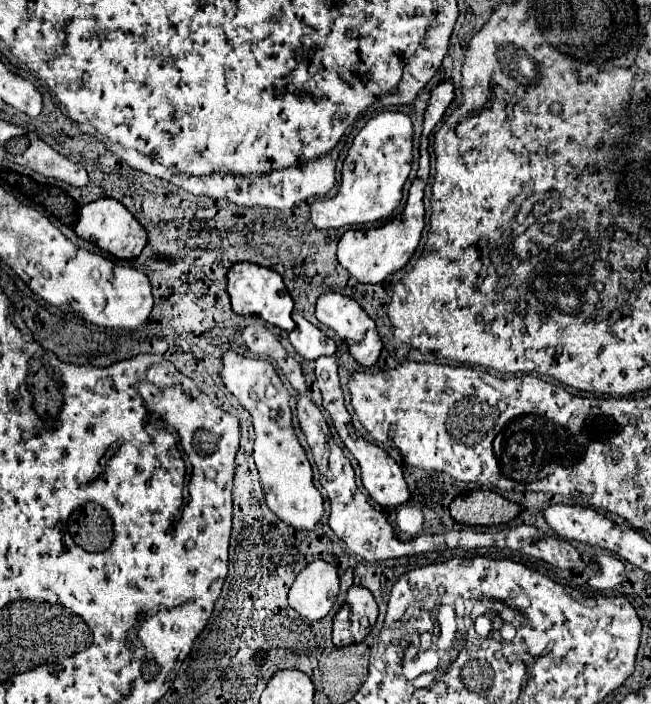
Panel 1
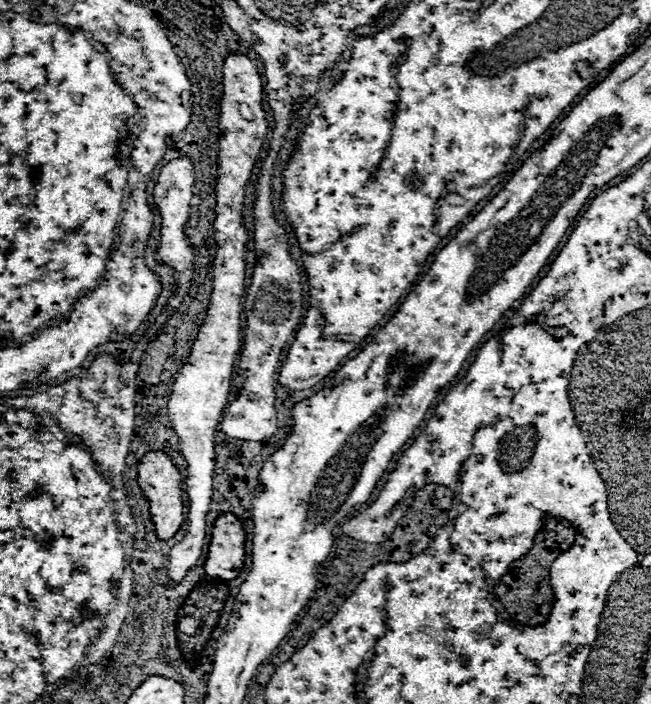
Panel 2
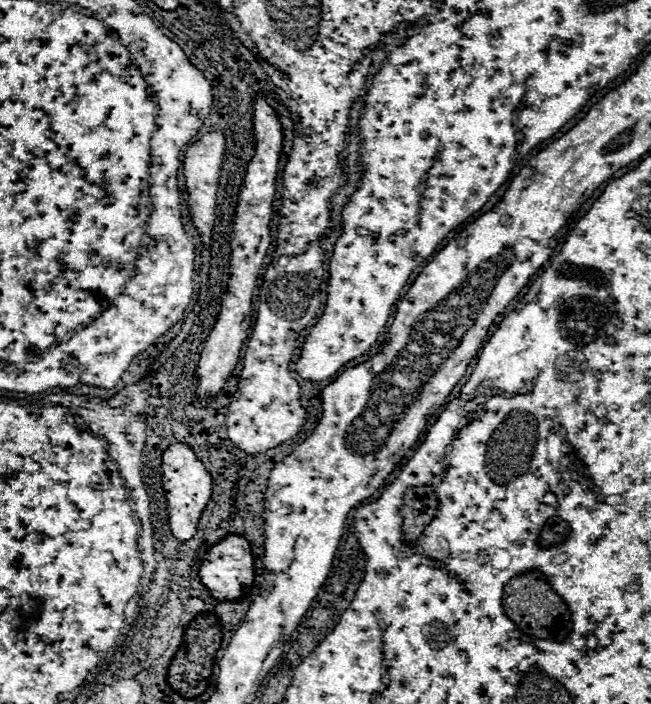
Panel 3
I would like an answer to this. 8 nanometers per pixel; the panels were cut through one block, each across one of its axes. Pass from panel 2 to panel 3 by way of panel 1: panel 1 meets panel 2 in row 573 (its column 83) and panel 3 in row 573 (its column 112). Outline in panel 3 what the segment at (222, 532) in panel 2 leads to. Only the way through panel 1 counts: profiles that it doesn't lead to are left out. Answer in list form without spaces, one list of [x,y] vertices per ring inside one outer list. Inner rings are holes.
[[[228,536],[220,544],[212,546],[206,552],[204,562],[200,566],[200,580],[206,584],[206,588],[216,600],[234,602],[250,594],[250,590],[254,588],[254,558],[252,558],[248,540],[240,536]]]

